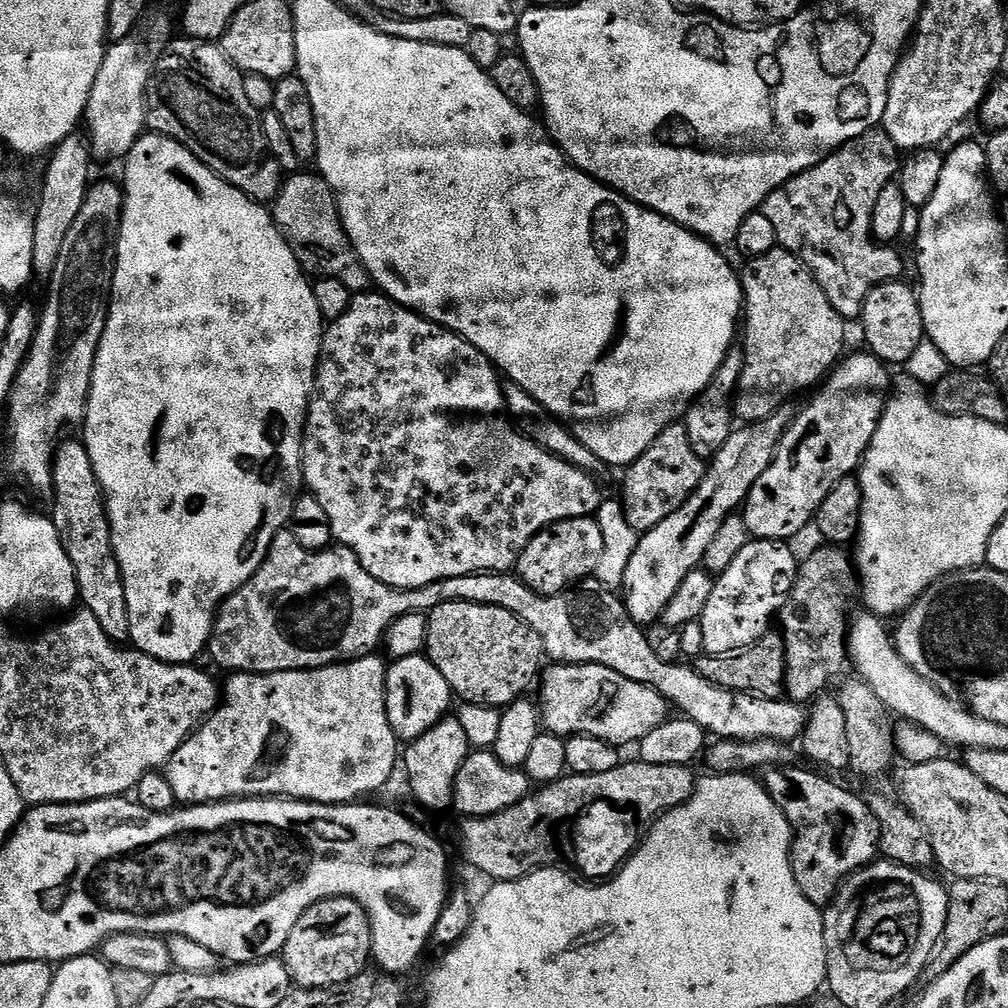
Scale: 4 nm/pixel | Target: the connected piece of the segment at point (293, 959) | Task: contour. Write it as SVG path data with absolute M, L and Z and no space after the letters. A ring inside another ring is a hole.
M349 896L326 898L310 906L294 922L294 930L290 930L282 949L282 959L290 970L293 985L298 988L335 988L342 982L350 982L350 978L358 978L372 960L372 931L364 907Z

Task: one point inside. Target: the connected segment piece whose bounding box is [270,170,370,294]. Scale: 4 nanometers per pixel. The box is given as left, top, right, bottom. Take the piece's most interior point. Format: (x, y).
(305, 211)

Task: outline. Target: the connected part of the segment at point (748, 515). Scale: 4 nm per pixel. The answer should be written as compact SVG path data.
M861 350L857 356L845 355L823 381L822 387L815 393L817 396L801 412L797 411L793 415L791 424L776 447L766 474L762 474L758 482L754 482L747 500L742 505L742 515L749 537L792 542L807 524L809 527L813 523L818 506L822 506L822 498L826 498L826 494L830 494L830 490L834 490L838 482L842 482L859 469L860 462L864 459L864 451L870 446L874 430L878 430L878 422L888 405L890 380L888 384L887 371L889 372L889 369L884 361L867 351Z

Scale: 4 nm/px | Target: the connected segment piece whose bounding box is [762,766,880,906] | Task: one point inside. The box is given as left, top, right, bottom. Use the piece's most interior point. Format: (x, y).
(835, 834)

